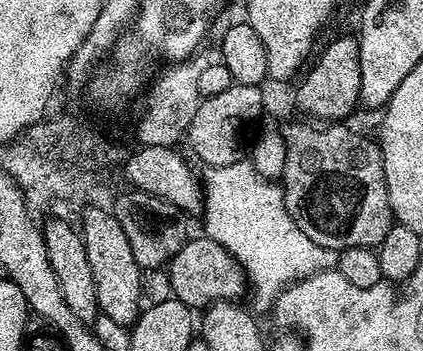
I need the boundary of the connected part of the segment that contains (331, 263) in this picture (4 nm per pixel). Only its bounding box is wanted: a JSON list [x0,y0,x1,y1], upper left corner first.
[200,159,338,314]

